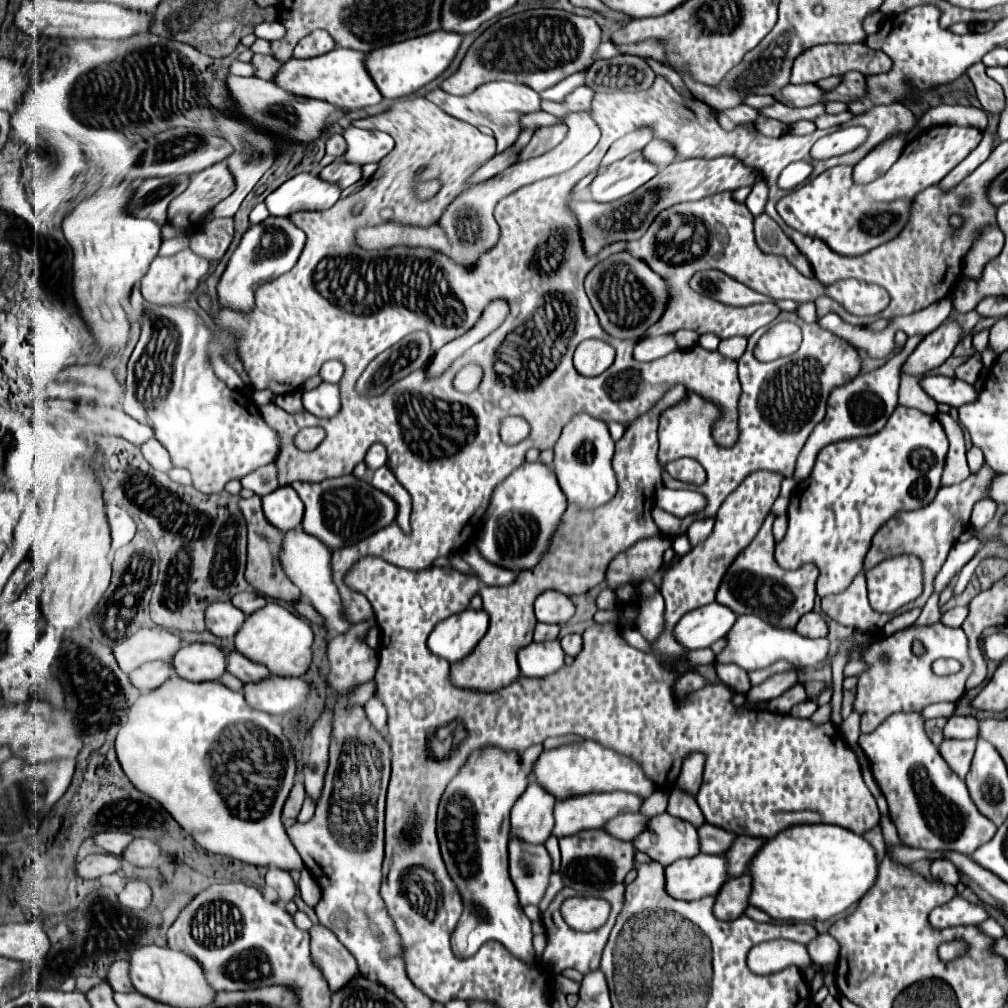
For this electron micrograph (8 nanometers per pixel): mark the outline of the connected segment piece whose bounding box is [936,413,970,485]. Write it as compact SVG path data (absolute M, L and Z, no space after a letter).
M938 413L936 419L942 423L950 441L950 451L946 455L946 465L942 473L942 485L958 485L970 475L966 465L966 447L964 447L962 429L948 413Z

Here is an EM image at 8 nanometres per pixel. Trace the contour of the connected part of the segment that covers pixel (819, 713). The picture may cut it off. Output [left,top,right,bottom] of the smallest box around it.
[810,703,832,723]

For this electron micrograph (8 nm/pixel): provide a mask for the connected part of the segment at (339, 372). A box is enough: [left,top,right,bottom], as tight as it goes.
[320,361,344,383]

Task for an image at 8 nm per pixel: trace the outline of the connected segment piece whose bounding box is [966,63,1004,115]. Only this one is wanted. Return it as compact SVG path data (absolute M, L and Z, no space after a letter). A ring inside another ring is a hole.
M976 63L966 73L968 73L968 77L972 79L972 83L976 87L976 95L980 99L980 103L982 103L982 109L986 113L1000 115L1004 111L1004 91L994 79L990 79L986 75L986 65Z

